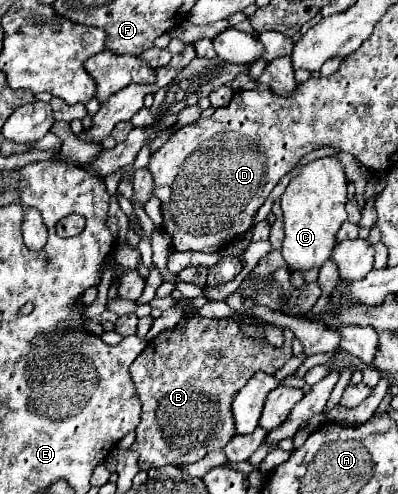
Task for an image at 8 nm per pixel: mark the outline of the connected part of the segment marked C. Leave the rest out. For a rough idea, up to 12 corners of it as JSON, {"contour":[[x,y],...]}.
{"contour":[[333,158],[301,168],[281,196],[281,254],[295,274],[321,268],[347,220]]}

